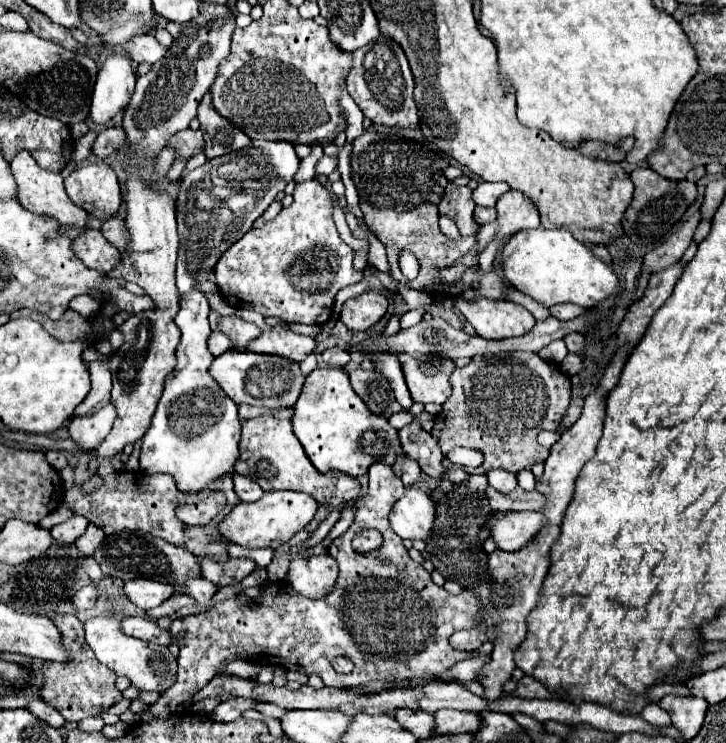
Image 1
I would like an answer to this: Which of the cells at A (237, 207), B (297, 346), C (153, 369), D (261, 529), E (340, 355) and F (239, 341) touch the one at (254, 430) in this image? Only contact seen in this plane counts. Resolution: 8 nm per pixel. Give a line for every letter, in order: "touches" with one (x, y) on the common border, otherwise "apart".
A: touches (238, 447)
B: apart
C: apart
D: touches (296, 491)
E: apart
F: apart

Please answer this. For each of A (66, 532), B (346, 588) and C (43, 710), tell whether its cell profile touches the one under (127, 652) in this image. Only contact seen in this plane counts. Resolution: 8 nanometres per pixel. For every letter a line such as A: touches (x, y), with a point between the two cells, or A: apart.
A: apart
B: touches (175, 677)
C: apart

